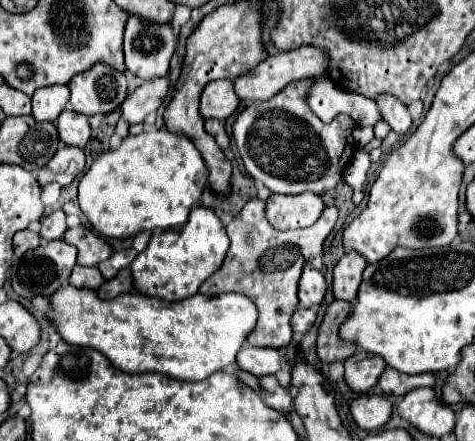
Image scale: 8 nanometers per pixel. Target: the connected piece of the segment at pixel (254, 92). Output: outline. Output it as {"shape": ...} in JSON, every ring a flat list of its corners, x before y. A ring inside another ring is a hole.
{"shape":[[302,45,300,49,294,49,294,51,270,55,268,59,264,59,252,71,240,75,234,81,234,89,236,89,236,95,242,101,248,101,248,99,264,101,264,99,270,99,276,93,280,93,280,89,284,89,284,85,288,85,292,81,298,81,298,79,304,79,304,77,324,77,324,79,328,79,328,69,326,69,328,63,330,63,328,53,324,53,324,49,314,47,314,45]]}

